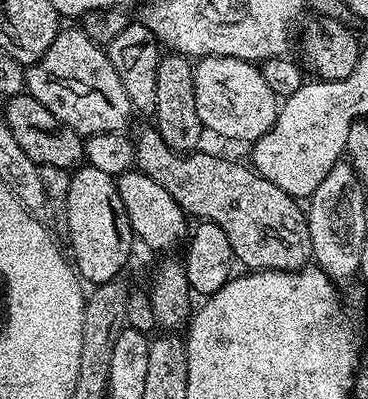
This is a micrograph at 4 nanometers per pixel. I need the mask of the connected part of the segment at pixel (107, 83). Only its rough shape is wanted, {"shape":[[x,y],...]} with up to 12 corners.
{"shape":[[64,26],[26,94],[84,137],[122,132],[129,93],[106,50]]}

